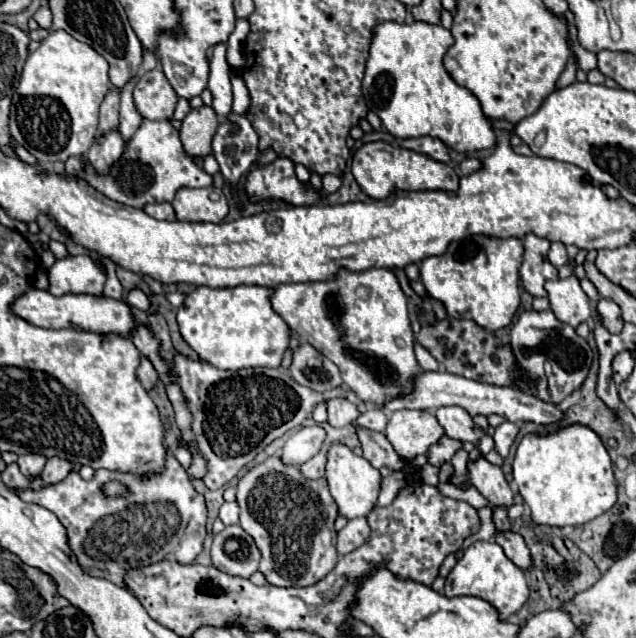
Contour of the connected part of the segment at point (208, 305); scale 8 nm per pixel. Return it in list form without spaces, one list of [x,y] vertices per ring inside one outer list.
[[[196,287],[178,311],[180,333],[202,361],[208,361],[218,369],[236,371],[244,367],[280,367],[292,331],[272,309],[272,295],[274,289],[270,287]]]

